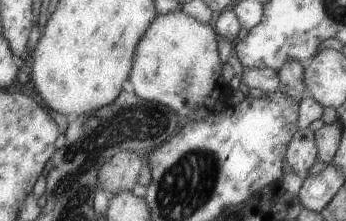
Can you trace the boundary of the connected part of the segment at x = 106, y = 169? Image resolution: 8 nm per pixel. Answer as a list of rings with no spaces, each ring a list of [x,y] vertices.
[[[121,151],[106,160],[97,173],[98,188],[108,196],[121,191],[131,191],[138,181],[138,173],[144,165],[141,154]]]

